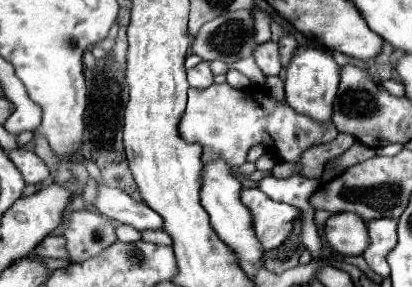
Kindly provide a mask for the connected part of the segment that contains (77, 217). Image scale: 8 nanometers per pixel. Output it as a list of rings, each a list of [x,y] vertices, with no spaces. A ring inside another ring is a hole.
[[[90,209],[72,211],[66,217],[66,229],[62,237],[66,239],[68,261],[74,263],[98,255],[102,249],[110,247],[116,241],[110,219]]]

